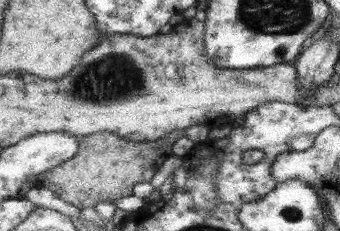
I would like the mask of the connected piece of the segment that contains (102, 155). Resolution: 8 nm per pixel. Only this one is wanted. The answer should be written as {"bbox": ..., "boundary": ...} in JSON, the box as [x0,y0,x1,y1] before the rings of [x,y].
{"bbox":[38,130,185,209],"boundary":[[[176,130],[153,142],[124,139],[110,132],[83,136],[78,153],[61,166],[40,174],[38,186],[48,187],[62,200],[79,209],[94,208],[100,200],[116,201],[120,197],[132,195],[136,183],[152,181],[162,163],[173,156],[172,145],[185,135],[185,130]]]}

